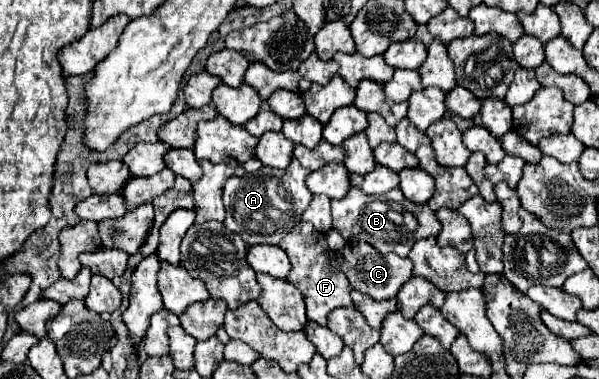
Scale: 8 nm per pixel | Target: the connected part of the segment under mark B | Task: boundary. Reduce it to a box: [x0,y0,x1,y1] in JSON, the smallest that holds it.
[332,188,438,256]

